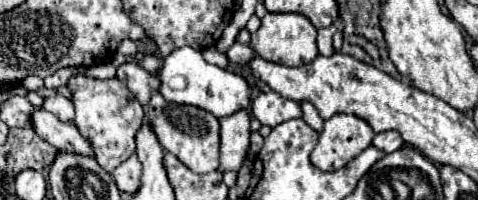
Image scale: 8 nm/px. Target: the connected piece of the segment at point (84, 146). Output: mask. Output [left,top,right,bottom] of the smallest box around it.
[30,109,92,155]

